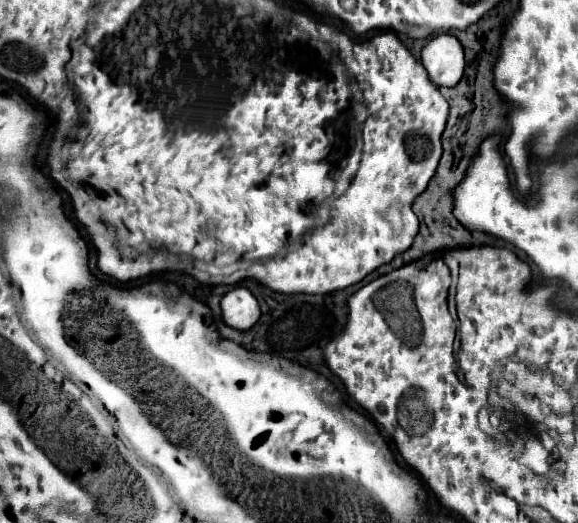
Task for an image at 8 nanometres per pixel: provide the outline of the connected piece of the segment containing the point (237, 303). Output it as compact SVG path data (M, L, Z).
M235 287L229 291L221 301L221 311L223 321L239 331L251 329L261 317L259 301L247 287Z

